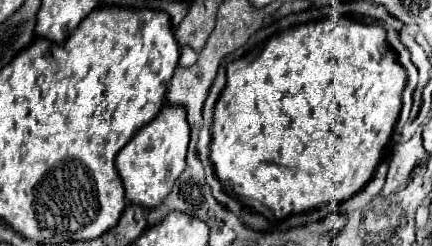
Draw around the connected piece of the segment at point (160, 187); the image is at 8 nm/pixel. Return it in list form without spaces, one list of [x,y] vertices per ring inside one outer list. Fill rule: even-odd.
[[[167,104],[153,118],[153,122],[145,124],[129,144],[117,154],[117,172],[125,186],[125,196],[129,202],[155,208],[161,200],[171,192],[175,180],[185,170],[185,154],[189,146],[189,124],[183,106]]]

